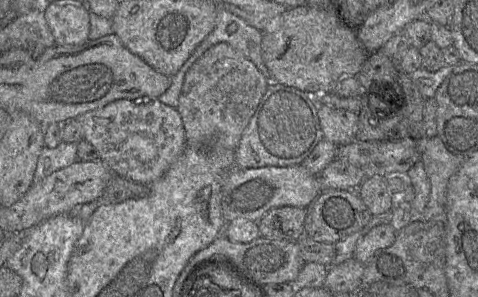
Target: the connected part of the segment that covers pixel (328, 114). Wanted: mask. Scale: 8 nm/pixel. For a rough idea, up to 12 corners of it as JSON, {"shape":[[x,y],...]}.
{"shape":[[318,106],[323,138],[355,141],[358,113]]}

